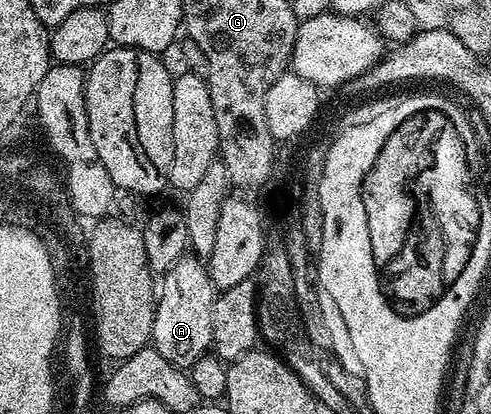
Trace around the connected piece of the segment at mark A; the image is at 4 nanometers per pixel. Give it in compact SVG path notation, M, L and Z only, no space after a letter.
M186 255L180 257L159 281L159 292L157 293L157 314L153 324L152 348L163 355L172 365L178 365L179 368L188 370L190 366L196 364L201 357L210 352L213 344L213 332L211 331L211 311L217 302L218 290L213 288L209 278L209 270L206 262L196 255Z

